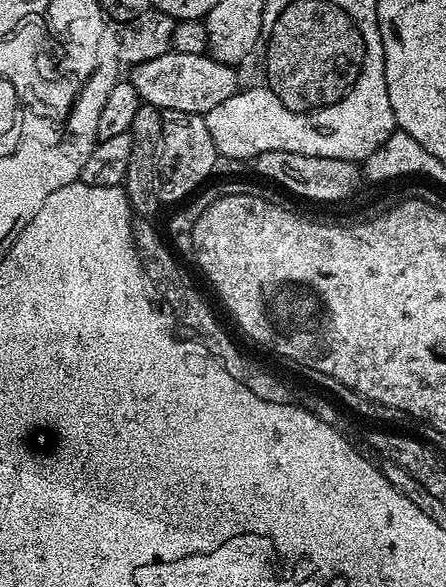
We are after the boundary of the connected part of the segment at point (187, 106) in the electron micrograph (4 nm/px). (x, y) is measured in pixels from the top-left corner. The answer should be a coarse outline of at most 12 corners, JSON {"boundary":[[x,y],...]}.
{"boundary":[[205,53],[143,61],[142,104],[204,116],[239,90],[236,70]]}

